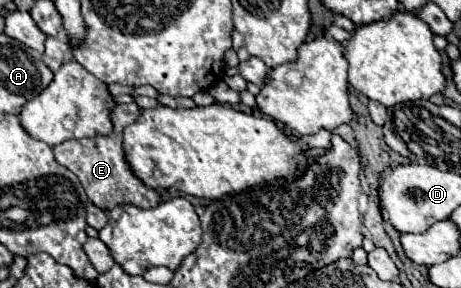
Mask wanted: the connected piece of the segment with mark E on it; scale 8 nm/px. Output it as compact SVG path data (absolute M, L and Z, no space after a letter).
M118 104L118 106L114 108L114 112L112 112L114 132L112 132L110 136L66 140L66 142L54 146L56 162L62 164L62 166L66 166L68 170L72 170L72 172L80 178L80 182L82 182L82 186L84 186L88 198L90 198L98 208L102 208L102 210L106 210L106 212L112 210L114 206L120 206L120 204L134 204L134 206L138 206L138 208L154 208L154 206L160 204L160 194L158 194L156 190L148 188L148 186L146 186L138 176L134 176L134 172L130 170L130 166L128 166L126 158L124 158L124 148L122 148L122 130L124 130L128 124L136 122L138 116L140 116L140 108L138 108L138 104Z

